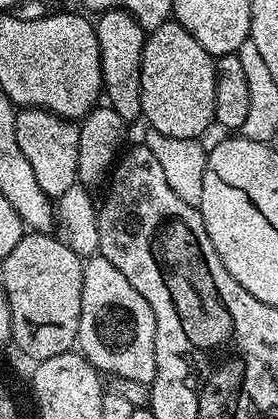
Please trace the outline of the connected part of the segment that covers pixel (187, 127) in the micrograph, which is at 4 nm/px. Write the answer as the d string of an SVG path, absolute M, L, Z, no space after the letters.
M166 21L161 27L147 33L147 42L141 59L141 107L150 128L161 135L173 135L177 139L199 139L215 119L215 63L211 54L181 27L178 21Z

